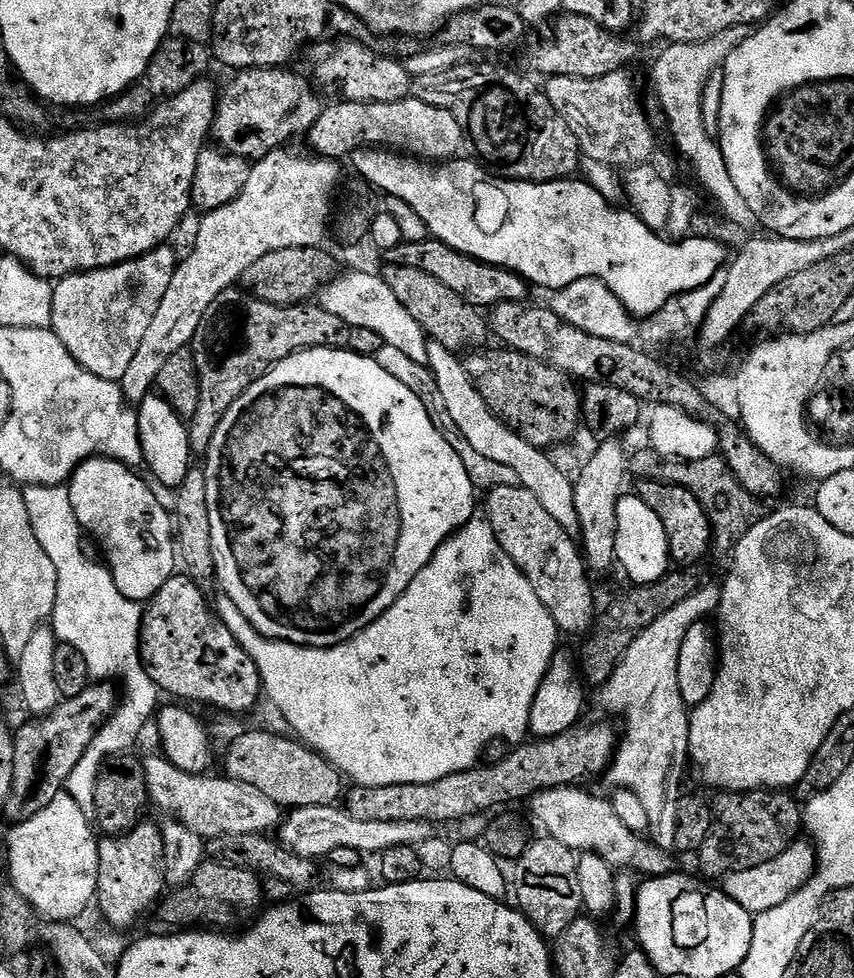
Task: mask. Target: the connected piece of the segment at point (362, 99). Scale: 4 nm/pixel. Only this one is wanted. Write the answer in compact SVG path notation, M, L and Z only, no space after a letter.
M345 39L329 47L328 49L332 49L316 64L315 79L321 85L337 84L345 101L353 100L359 104L381 104L409 99L413 77L408 76L407 70L398 61L391 60L388 56L376 56L372 49L366 47L370 46L355 39Z

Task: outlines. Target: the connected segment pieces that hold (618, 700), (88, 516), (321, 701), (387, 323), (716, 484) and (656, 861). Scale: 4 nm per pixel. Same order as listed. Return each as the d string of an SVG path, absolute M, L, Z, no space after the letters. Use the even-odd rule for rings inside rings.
M701 587L690 598L678 602L666 614L654 618L654 622L646 630L630 642L630 650L617 664L614 674L605 684L599 685L600 704L608 712L613 712L616 716L624 719L624 732L619 737L616 754L612 758L611 765L606 773L606 780L612 783L613 789L625 788L638 798L642 798L642 806L646 806L646 814L653 825L660 824L664 820L664 815L669 815L670 802L668 806L668 779L672 776L672 767L689 767L690 757L688 754L688 743L690 742L690 726L688 718L690 709L682 698L682 690L678 687L678 654L682 651L682 638L686 638L686 630L690 626L701 623L705 618L717 611L720 606L720 588Z
M93 456L77 466L66 487L81 529L87 535L89 532L104 551L102 560L114 578L114 586L126 598L147 602L174 575L172 517L148 489L149 481L136 475L140 474L119 460Z
M473 518L465 522L453 536L430 558L430 562L406 586L406 590L366 630L362 630L354 638L343 640L333 648L306 648L302 644L291 644L285 640L268 640L261 632L254 630L250 622L241 619L237 624L228 624L230 634L238 638L238 646L254 658L254 666L262 692L268 695L268 700L280 711L280 716L293 728L291 731L309 748L319 752L321 756L335 766L345 777L352 779L353 785L361 788L381 788L382 786L394 786L395 784L425 784L426 782L438 782L438 778L446 778L446 774L458 774L467 768L477 767L481 759L480 751L491 740L509 740L509 745L516 746L529 735L530 710L534 706L534 698L538 694L538 688L542 686L542 680L546 678L550 662L554 658L558 647L558 629L554 618L550 618L550 610L542 606L542 598L534 594L534 586L518 570L518 566L502 550L494 530L487 518Z
M348 272L345 276L344 273L337 275L335 280L324 285L318 296L318 304L330 314L345 320L351 328L366 326L366 330L374 330L374 334L378 334L378 338L382 338L385 344L398 346L398 350L402 350L402 354L410 354L410 358L414 358L414 362L428 363L429 337L424 335L422 326L418 326L418 322L414 322L414 318L410 318L406 306L402 306L402 302L398 302L398 298L394 298L394 290L390 290L390 286L386 286L383 275L371 276L368 272Z
M644 446L629 455L628 470L633 477L636 476L637 481L653 480L663 484L677 484L690 490L690 494L698 498L704 513L708 515L717 549L719 547L735 549L736 543L766 515L765 501L752 496L739 484L738 478L734 478L730 466L719 454L701 460L670 460L658 454L651 446Z
M551 788L538 792L531 797L532 816L545 828L547 835L553 840L562 842L562 846L572 849L577 854L593 852L606 862L610 862L613 870L631 870L644 878L673 875L673 853L656 844L647 844L643 835L631 832L614 814L611 799L591 796L588 790L575 788Z

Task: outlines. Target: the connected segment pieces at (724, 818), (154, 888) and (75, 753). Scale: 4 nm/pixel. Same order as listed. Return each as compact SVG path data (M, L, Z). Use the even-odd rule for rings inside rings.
M721 791L717 796L710 804L712 825L698 853L700 868L709 881L720 882L726 874L762 866L762 862L778 858L801 835L802 808L787 791Z
M142 822L124 836L109 836L97 843L98 882L95 903L100 912L116 928L132 928L148 911L159 905L170 877L166 874L166 858L162 854L161 825Z
M108 682L89 683L88 688L82 690L82 694L69 700L61 699L60 705L50 715L29 719L29 724L15 729L18 794L12 795L2 808L2 812L9 816L9 821L29 820L31 816L38 814L38 810L46 810L46 806L50 806L50 802L54 802L54 797L65 791L74 766L78 766L82 754L86 754L90 742L94 742L94 734L98 734L98 730L112 717L112 713L116 710L116 697L114 698L112 687L113 685Z

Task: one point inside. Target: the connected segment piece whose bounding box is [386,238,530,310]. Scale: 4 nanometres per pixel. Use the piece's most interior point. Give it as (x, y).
(484, 285)

